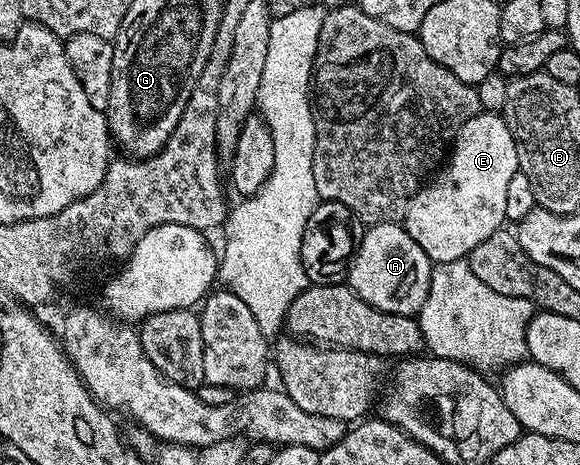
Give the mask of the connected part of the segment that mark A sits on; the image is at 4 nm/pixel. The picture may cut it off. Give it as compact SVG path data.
M389 223L371 224L364 229L365 237L362 240L360 237L353 253L353 259L347 269L347 283L356 296L363 298L363 302L367 302L372 308L378 308L380 312L416 317L429 293L429 279L434 265L427 258L427 254L423 254L423 250L419 250L415 240L405 232L400 223Z

